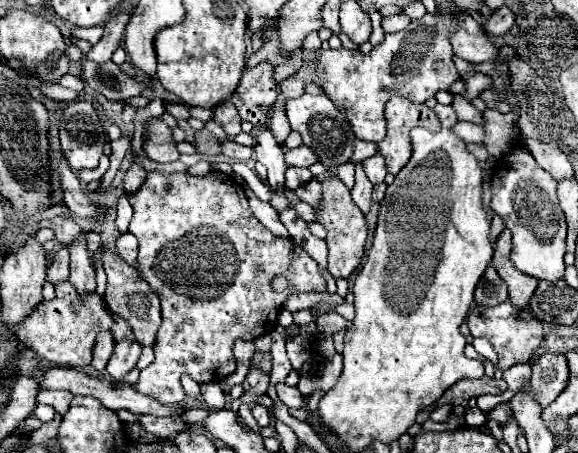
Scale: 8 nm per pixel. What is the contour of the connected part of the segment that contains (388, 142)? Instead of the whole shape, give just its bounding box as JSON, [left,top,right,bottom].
[378,97,440,175]

